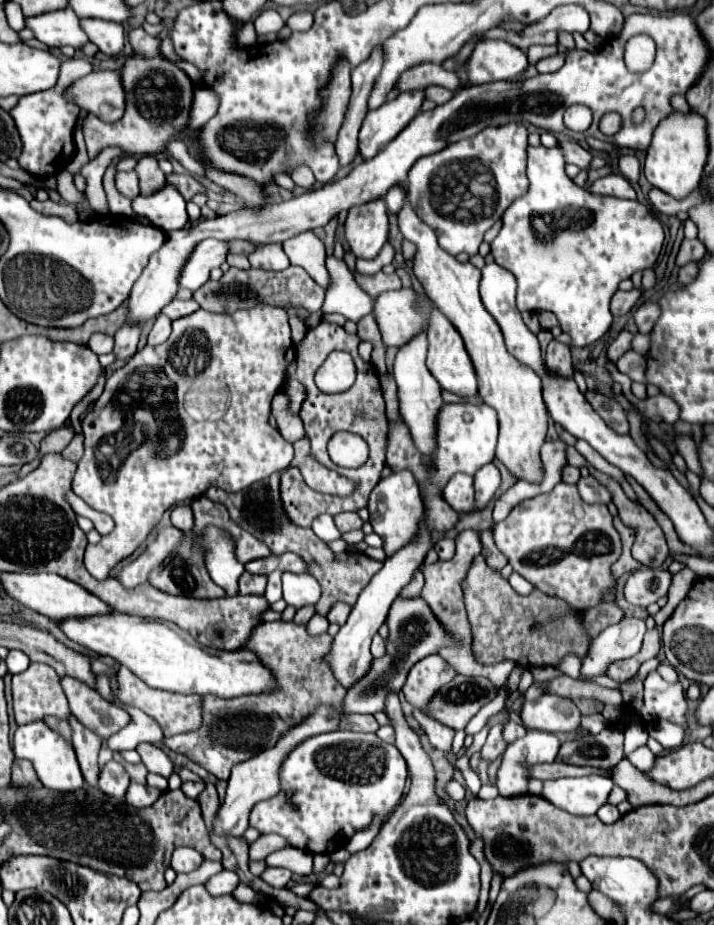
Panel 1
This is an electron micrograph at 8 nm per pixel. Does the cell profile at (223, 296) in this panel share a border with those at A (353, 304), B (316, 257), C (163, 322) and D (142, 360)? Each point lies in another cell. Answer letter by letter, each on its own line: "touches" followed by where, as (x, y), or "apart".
A: touches (323, 300)
B: touches (309, 275)
C: apart
D: touches (242, 308)

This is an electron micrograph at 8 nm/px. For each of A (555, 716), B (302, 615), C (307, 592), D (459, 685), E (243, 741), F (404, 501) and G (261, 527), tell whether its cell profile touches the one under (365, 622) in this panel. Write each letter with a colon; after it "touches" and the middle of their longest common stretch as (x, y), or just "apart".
A: apart
B: apart
C: apart
D: apart
E: touches (330, 669)
F: touches (409, 542)
G: touches (366, 585)

